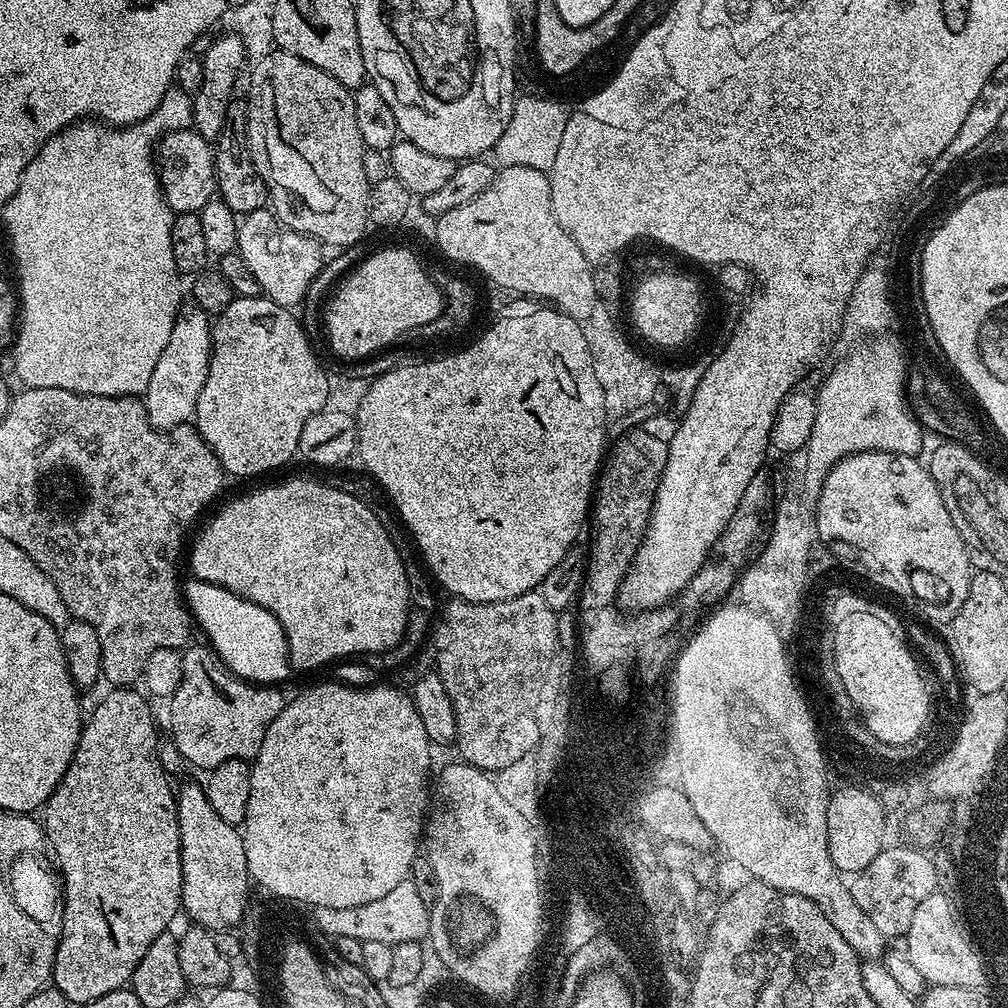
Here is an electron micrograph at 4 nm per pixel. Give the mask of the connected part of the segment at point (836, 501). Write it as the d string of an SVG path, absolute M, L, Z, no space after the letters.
M856 452L842 458L824 475L820 484L820 496L816 500L818 526L824 536L840 536L841 542L850 542L866 566L882 574L884 581L892 584L896 592L908 592L921 618L944 626L958 614L958 606L966 602L974 569L968 561L962 534L958 534L950 510L946 510L946 502L942 502L934 478L918 461L916 456L893 452Z

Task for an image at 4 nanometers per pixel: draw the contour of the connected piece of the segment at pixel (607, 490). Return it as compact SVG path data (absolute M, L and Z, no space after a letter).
M630 434L618 444L618 448L614 452L614 460L612 460L606 480L604 480L604 486L595 489L594 492L593 506L590 510L590 528L592 524L593 536L590 548L588 552L586 551L586 564L620 564L620 556L628 556L633 559L636 538L643 535L644 521L647 521L651 515L648 504L650 504L650 496L654 490L656 478L662 470L664 458L666 458L664 446L658 440L650 438L648 434Z

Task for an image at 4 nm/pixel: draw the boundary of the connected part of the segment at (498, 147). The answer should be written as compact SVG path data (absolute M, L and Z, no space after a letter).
M521 95L510 114L510 122L506 122L506 130L502 130L502 138L492 147L491 155L496 156L495 163L500 168L510 166L531 166L534 170L551 172L554 157L558 155L558 145L564 138L564 111L550 97Z

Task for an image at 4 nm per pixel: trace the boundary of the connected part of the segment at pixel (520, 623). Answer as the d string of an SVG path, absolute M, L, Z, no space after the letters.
M533 590L526 594L518 594L514 598L506 598L502 602L486 602L485 604L475 604L469 600L457 600L455 598L447 601L449 604L443 605L442 611L439 613L438 619L434 624L434 634L436 630L436 664L434 664L435 671L440 673L442 678L442 686L446 686L446 694L450 694L450 702L454 706L454 718L456 719L456 738L454 741L454 748L460 751L459 759L465 764L473 764L474 767L482 769L483 772L489 774L501 771L503 767L511 766L517 760L521 760L522 754L529 753L534 749L536 743L538 743L540 728L543 728L543 724L546 720L549 720L550 715L557 714L558 705L561 703L561 688L563 686L563 674L566 671L565 665L560 665L560 649L562 649L562 643L558 638L558 622L556 621L557 612L550 609L546 604L546 601L539 590Z

